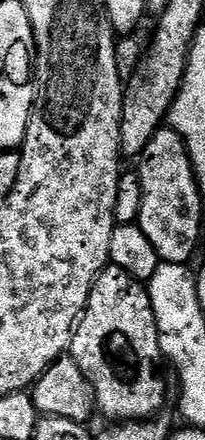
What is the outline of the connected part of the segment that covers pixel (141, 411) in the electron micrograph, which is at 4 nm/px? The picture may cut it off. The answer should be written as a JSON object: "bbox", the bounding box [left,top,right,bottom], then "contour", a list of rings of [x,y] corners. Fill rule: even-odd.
{"bbox":[71,265,165,421],"contour":[[[112,265],[105,268],[101,272],[100,277],[95,281],[95,285],[89,294],[89,300],[85,306],[85,313],[81,316],[77,330],[73,332],[73,345],[71,348],[71,357],[79,365],[79,369],[83,369],[83,373],[87,377],[89,384],[93,386],[93,398],[95,407],[98,412],[101,411],[109,418],[109,421],[136,421],[139,419],[152,419],[158,414],[157,411],[165,403],[165,387],[161,384],[161,375],[157,372],[157,362],[162,362],[161,338],[157,332],[157,322],[155,321],[155,313],[151,309],[151,297],[146,291],[146,284],[139,282],[135,277],[131,277],[131,273],[123,273],[123,269]]]}

